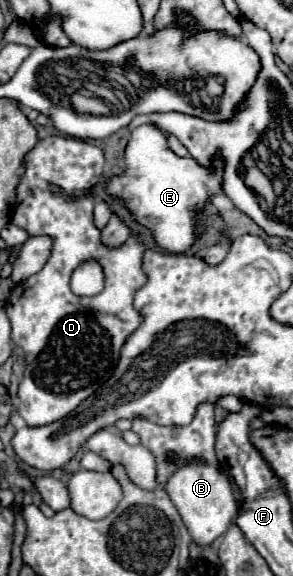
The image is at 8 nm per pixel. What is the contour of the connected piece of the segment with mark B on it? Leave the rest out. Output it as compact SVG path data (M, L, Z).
M190 460L184 468L176 470L170 480L166 482L166 492L174 502L176 510L182 516L192 540L198 546L210 546L216 538L220 538L228 526L232 524L234 516L238 514L238 506L228 482L226 472L220 466L200 464L200 460Z

